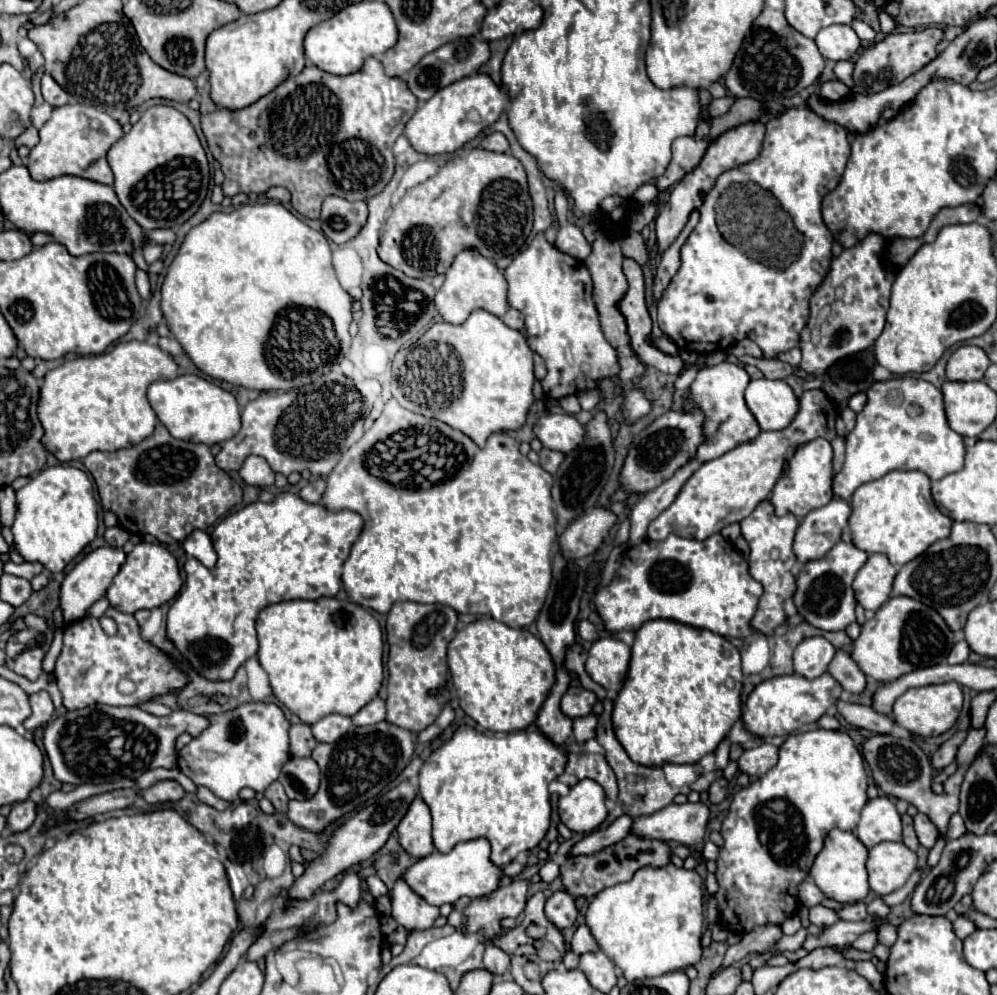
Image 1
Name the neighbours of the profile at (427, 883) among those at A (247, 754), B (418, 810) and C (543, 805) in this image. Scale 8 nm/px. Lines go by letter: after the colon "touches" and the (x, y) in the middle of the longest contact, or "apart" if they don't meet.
A: apart
B: touches (428, 854)
C: touches (473, 839)

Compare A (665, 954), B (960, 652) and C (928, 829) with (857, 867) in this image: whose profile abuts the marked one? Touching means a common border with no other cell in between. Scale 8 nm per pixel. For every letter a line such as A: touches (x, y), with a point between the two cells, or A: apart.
A: apart
B: apart
C: apart

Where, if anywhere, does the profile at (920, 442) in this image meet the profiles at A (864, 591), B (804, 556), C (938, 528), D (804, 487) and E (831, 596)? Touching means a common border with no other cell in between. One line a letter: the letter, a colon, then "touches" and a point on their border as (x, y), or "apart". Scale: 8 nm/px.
A: apart
B: touches (842, 498)
C: touches (887, 473)
D: touches (831, 487)
E: apart

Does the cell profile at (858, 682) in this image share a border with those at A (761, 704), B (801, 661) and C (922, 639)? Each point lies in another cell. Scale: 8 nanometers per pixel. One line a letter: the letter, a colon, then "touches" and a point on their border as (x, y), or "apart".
A: touches (835, 679)
B: touches (830, 660)
C: touches (858, 665)

